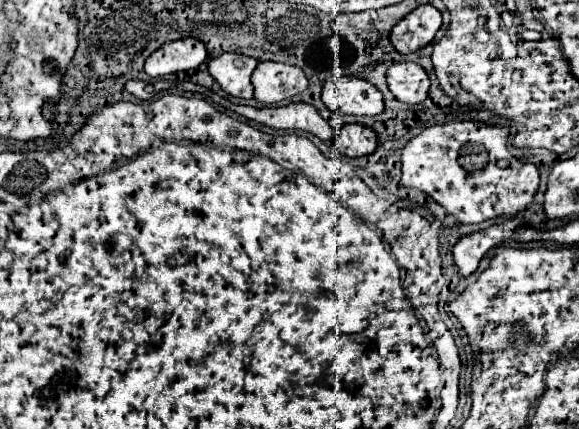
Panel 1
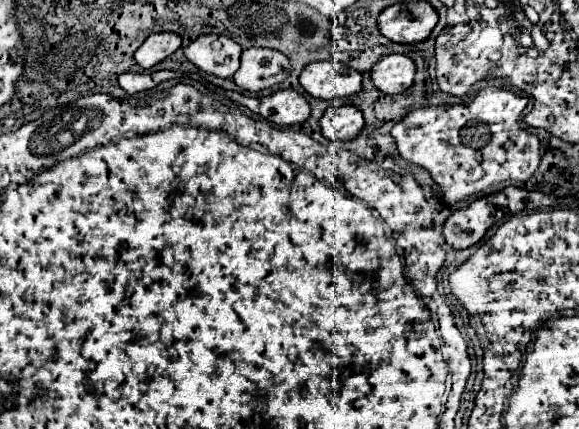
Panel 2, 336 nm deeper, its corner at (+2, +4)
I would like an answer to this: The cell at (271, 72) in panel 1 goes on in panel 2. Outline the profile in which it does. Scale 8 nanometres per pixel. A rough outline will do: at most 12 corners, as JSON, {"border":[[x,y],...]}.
{"border":[[247,49],[233,81],[243,91],[283,83],[289,59],[275,49]]}

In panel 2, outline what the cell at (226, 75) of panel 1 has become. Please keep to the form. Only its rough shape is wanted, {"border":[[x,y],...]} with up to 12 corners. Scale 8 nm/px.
{"border":[[201,35],[185,57],[209,75],[231,79],[241,47],[223,35]]}

